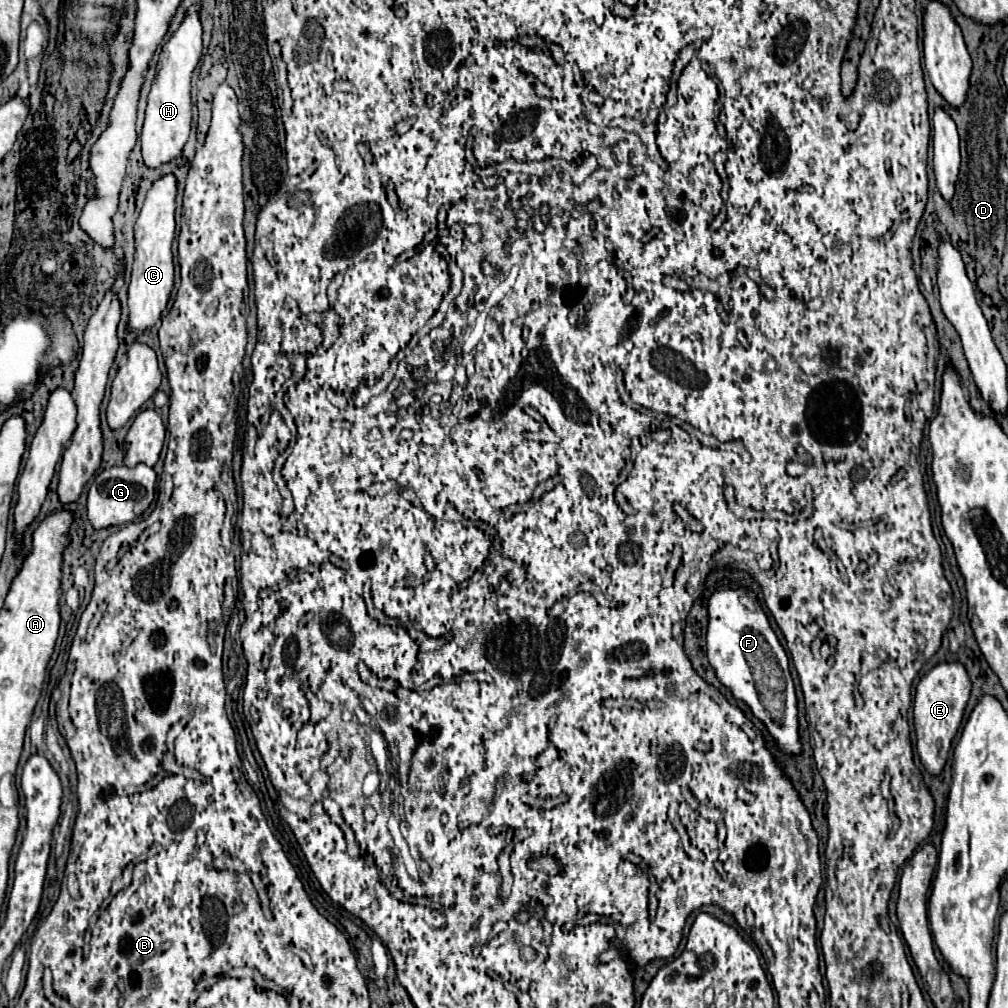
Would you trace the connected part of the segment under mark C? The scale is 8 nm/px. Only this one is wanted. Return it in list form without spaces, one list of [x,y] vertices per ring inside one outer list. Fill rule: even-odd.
[[[164,175],[158,179],[140,211],[140,217],[134,225],[134,265],[128,285],[128,331],[146,331],[154,327],[162,311],[166,309],[172,289],[174,289],[174,261],[172,261],[172,241],[174,241],[174,199],[176,199],[176,177]]]

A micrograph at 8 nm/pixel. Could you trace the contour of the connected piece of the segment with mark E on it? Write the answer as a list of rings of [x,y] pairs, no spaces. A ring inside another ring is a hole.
[[[942,661],[934,665],[916,685],[916,697],[914,697],[914,731],[916,731],[916,747],[920,753],[920,759],[924,767],[938,775],[948,759],[948,751],[952,745],[952,739],[962,723],[966,703],[970,699],[970,677],[960,661]]]

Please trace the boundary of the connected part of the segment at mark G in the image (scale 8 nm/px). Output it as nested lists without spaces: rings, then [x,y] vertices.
[[[144,463],[136,467],[116,465],[116,467],[110,467],[98,473],[88,491],[88,519],[92,527],[104,529],[104,527],[132,523],[136,517],[140,517],[150,507],[154,499],[154,485],[156,485],[156,473],[152,467]]]

